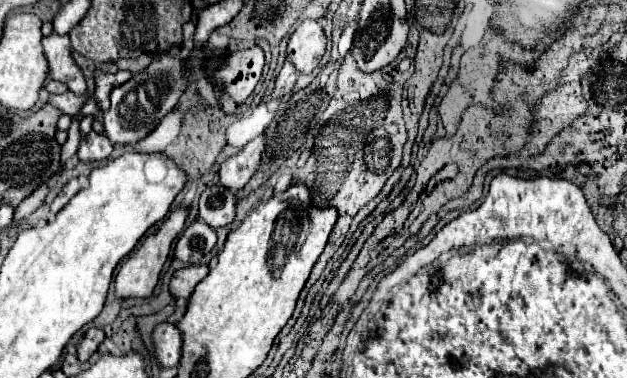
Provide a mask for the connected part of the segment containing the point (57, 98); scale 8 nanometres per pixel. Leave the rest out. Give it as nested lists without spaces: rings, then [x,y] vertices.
[[[70,90],[66,94],[50,94],[48,100],[52,106],[58,106],[64,114],[78,114],[78,110],[82,108],[82,104],[86,102],[86,96],[74,96]]]

